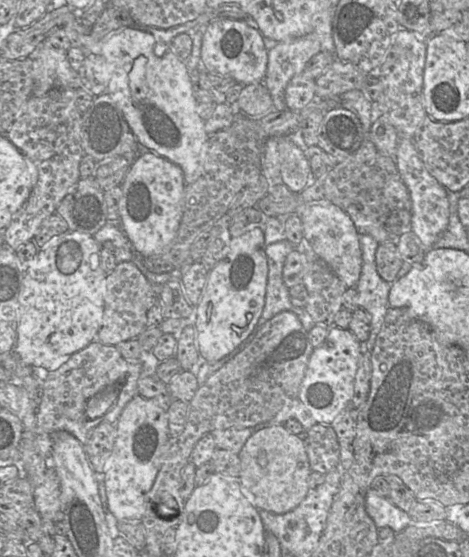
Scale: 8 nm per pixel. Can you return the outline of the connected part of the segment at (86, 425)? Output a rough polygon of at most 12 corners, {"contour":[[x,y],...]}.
{"contour":[[91,342],[40,383],[35,450],[84,446],[137,394],[141,363]]}

